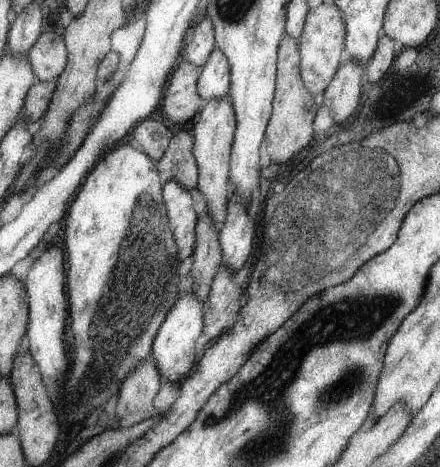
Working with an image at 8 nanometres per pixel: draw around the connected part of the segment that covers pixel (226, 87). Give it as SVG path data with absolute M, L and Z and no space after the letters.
M218 47L212 49L208 61L199 71L198 93L204 102L228 97L230 92L230 67L228 59Z

